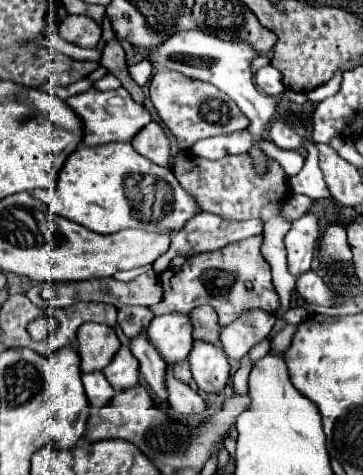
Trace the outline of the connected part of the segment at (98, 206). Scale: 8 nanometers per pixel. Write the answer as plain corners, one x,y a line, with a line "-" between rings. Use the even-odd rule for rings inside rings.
131,143
77,147
59,173
55,197
57,201
47,201
47,207
53,213
101,235
117,233
119,229
175,233
181,231
181,225
185,225
193,213
201,213
197,201
185,193
173,171
145,159

